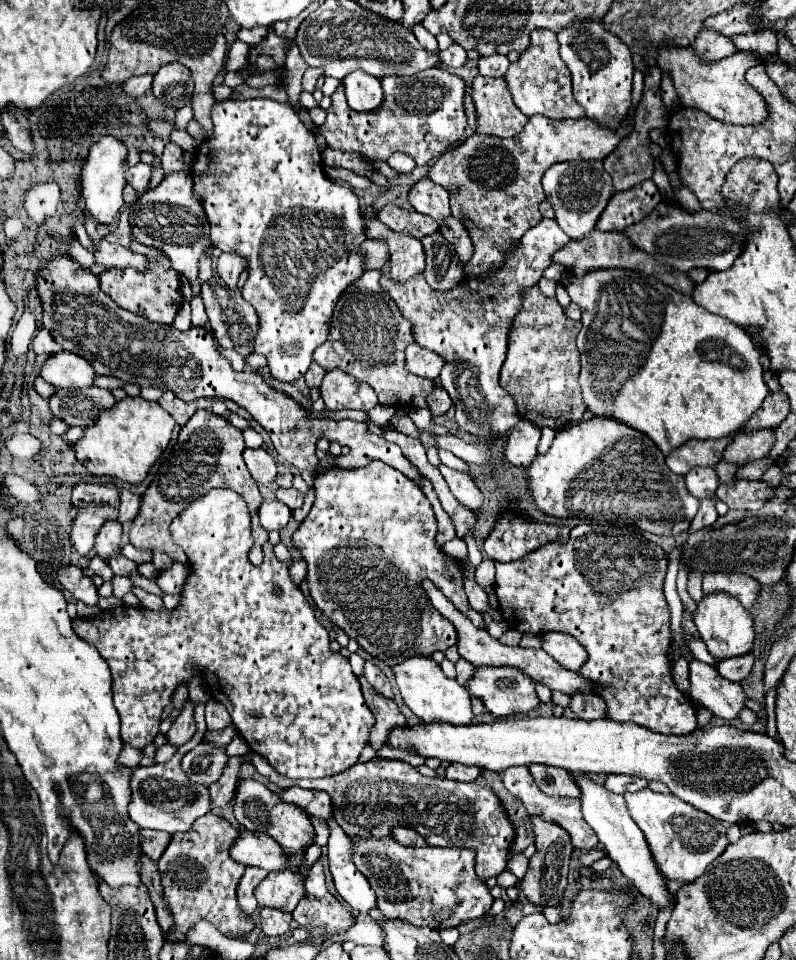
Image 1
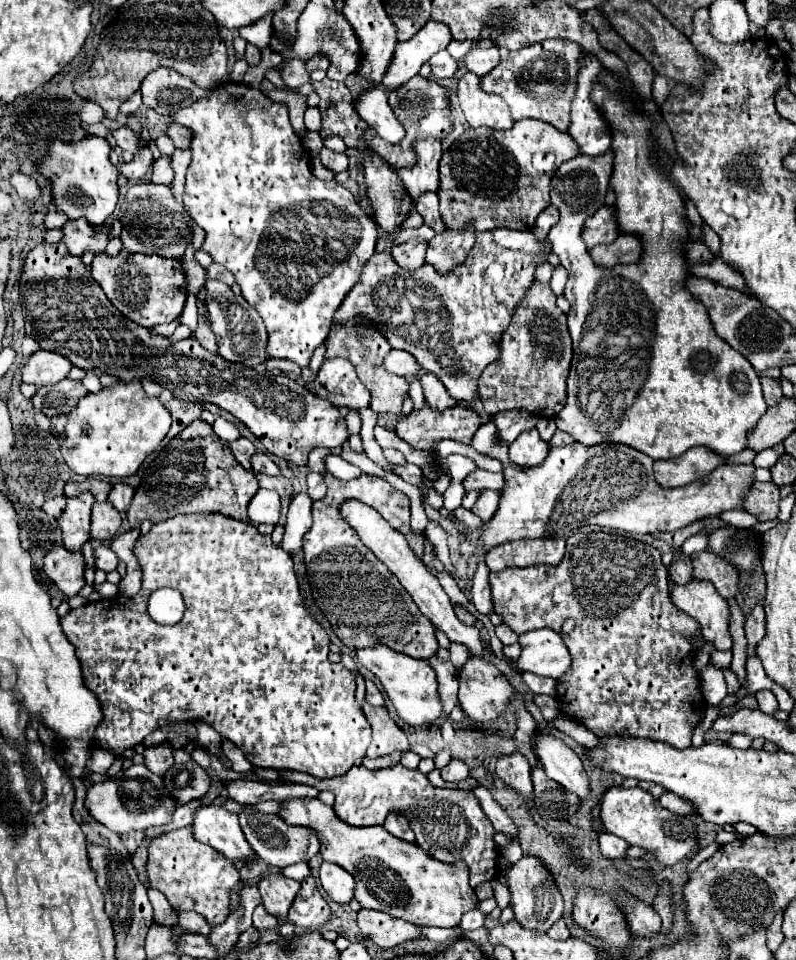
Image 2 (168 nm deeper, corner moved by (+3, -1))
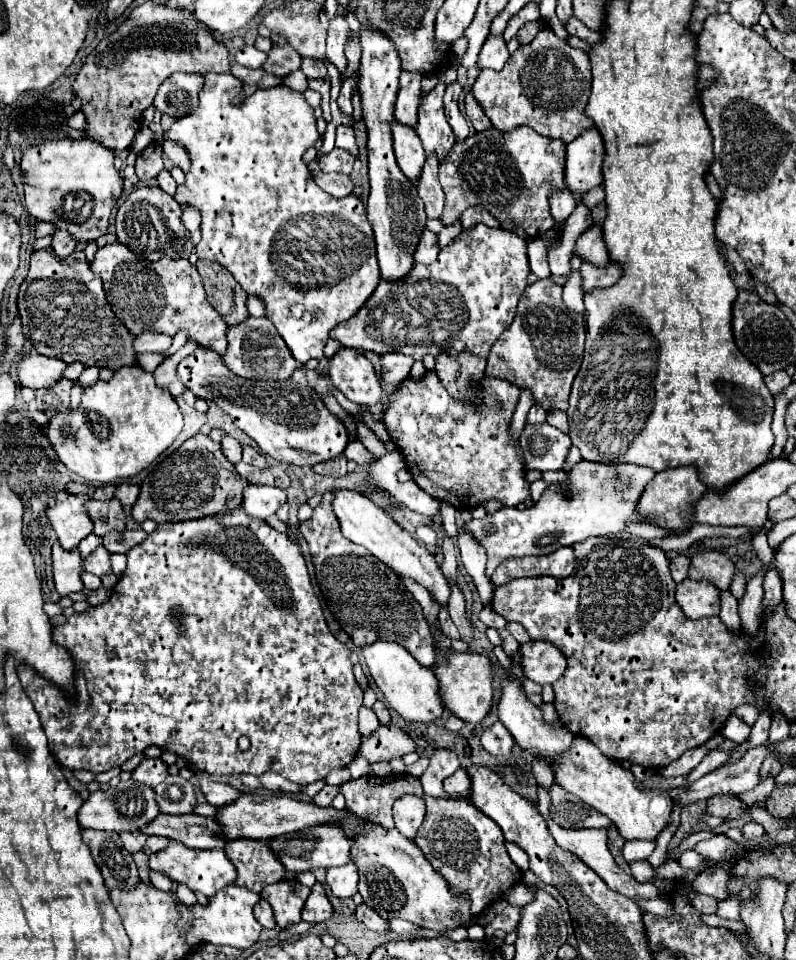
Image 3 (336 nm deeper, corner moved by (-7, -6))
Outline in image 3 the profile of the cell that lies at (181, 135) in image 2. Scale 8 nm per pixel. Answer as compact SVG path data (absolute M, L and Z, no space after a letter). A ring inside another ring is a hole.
M164 142L164 144L162 144L162 150L164 150L164 154L172 160L174 166L178 166L182 172L188 172L188 168L190 168L190 158L188 158L186 150L184 150L180 144L176 144L176 142Z

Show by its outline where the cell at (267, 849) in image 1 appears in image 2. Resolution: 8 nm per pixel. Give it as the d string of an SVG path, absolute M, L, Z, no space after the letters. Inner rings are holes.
M204 805L198 809L194 819L194 837L218 853L228 857L230 861L256 861L254 849L246 841L238 817L224 807L218 805Z

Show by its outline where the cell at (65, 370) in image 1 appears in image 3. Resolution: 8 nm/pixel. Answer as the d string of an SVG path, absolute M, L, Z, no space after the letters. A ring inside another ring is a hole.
M32 350L20 360L18 380L20 380L20 386L32 388L32 390L50 388L52 382L60 380L64 368L66 364L60 362L58 358L48 358Z

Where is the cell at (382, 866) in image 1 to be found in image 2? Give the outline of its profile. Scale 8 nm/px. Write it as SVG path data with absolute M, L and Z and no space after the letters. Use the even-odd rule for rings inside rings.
M308 797L284 801L280 815L290 825L304 825L318 833L324 861L344 867L354 877L356 901L366 909L384 911L420 927L456 927L460 917L478 903L468 883L466 865L442 865L442 861L434 861L422 853L416 843L390 835L382 825L350 827L336 817L332 807Z

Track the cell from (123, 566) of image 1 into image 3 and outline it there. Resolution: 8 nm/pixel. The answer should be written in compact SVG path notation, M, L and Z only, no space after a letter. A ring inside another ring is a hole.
M98 546L88 558L84 558L84 572L102 576L110 572L110 552L104 546Z

